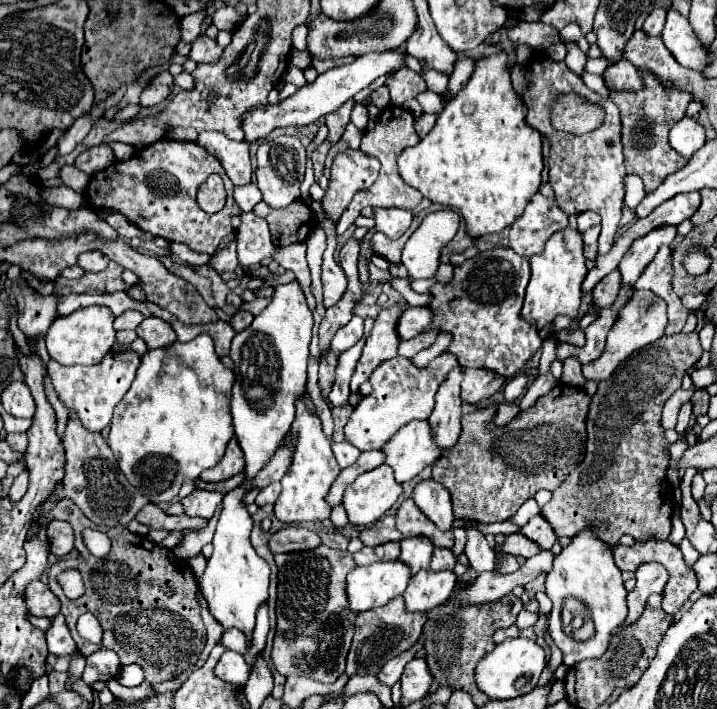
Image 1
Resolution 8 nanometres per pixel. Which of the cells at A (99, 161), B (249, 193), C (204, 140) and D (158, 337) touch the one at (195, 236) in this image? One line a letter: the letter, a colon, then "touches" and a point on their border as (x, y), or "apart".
A: touches (104, 169)
B: touches (235, 200)
C: touches (218, 161)
D: apart

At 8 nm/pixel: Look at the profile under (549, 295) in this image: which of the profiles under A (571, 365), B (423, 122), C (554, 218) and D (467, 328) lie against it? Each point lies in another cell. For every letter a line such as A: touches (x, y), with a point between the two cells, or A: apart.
A: apart
B: apart
C: touches (547, 240)
D: touches (523, 299)

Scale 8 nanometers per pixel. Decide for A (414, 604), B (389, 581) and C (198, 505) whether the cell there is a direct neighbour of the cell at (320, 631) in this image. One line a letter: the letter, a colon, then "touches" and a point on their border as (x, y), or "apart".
A: apart
B: touches (345, 592)
C: apart

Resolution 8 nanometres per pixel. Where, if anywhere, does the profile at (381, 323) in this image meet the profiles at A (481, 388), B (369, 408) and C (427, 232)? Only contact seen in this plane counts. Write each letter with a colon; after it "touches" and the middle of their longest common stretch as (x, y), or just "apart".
A: apart
B: touches (380, 365)
C: apart

